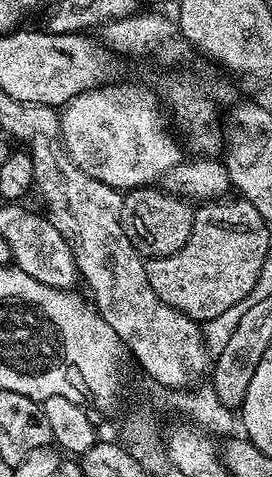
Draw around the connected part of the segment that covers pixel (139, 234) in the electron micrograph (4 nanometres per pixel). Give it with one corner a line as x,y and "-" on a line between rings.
153,185
134,187
126,190
121,200
123,233
127,233
127,241
131,241
131,245
146,260
167,257
183,249
193,228
194,208
186,200
179,199
164,189
156,191
157,189

